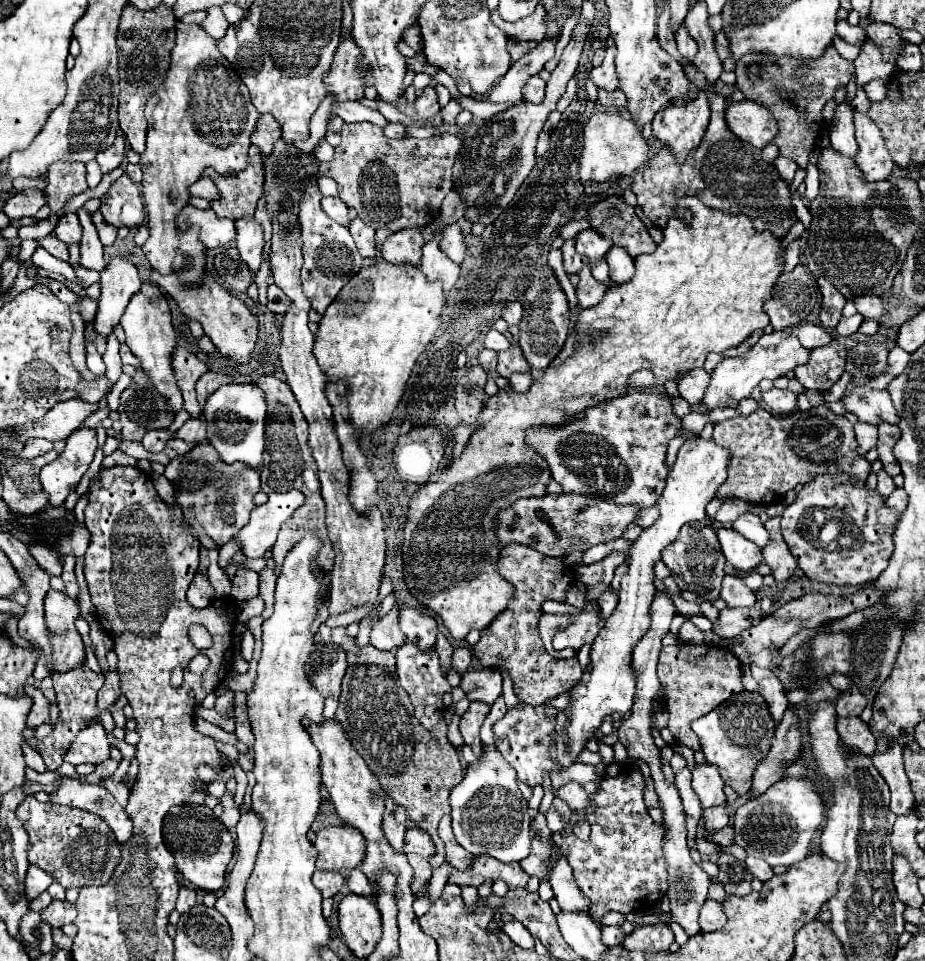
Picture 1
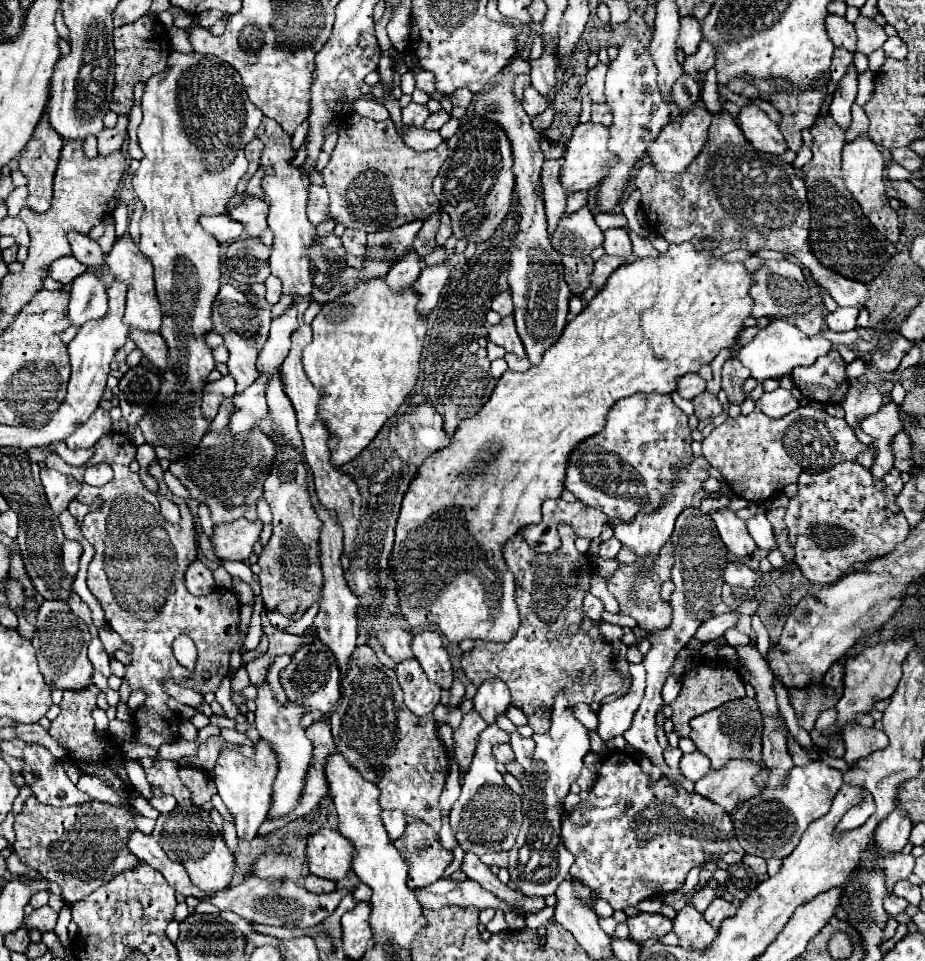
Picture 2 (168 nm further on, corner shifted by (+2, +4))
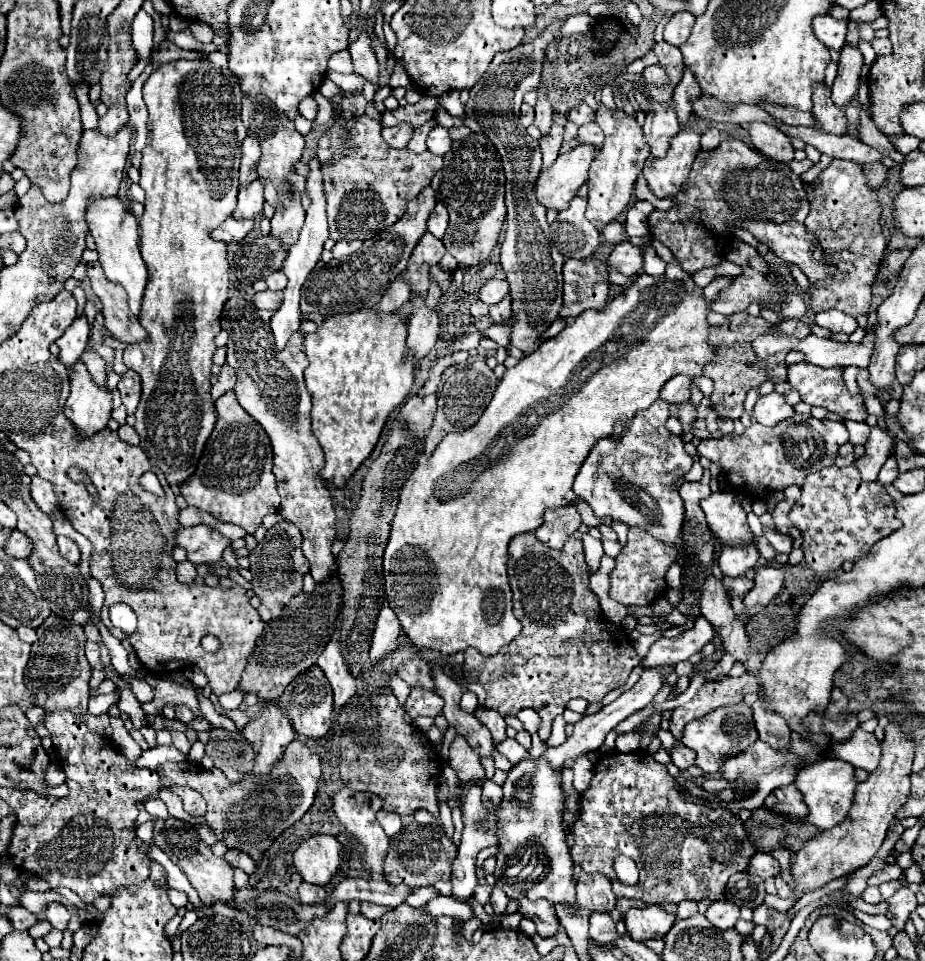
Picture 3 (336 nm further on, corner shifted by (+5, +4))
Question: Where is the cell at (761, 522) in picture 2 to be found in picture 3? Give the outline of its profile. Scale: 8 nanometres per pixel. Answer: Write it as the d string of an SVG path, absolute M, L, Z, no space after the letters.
M762 516L762 518L764 518L764 520L762 520L762 524L764 524L764 536L766 536L768 542L774 546L774 550L776 550L776 552L790 554L790 550L792 550L792 538L790 538L788 534L780 534L780 532L774 528L770 516Z

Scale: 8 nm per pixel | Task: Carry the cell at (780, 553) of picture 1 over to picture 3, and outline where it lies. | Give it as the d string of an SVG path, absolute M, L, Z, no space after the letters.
M788 498L780 500L780 502L776 504L774 512L772 512L772 518L774 518L774 524L776 524L776 530L778 530L778 532L784 532L784 534L790 534L792 538L798 538L798 536L800 536L800 530L798 530L798 528L790 522L790 518L788 518L788 512L792 510L794 504L796 504L796 502L794 502L794 500L788 500Z

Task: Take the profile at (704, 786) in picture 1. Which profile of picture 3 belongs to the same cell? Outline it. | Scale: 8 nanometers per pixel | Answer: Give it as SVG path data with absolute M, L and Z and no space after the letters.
M676 742L676 744L672 746L672 750L670 750L670 756L672 756L674 766L678 766L680 770L684 770L684 768L688 768L688 766L694 764L694 756L696 756L696 754L692 754L692 750L688 750L684 744Z

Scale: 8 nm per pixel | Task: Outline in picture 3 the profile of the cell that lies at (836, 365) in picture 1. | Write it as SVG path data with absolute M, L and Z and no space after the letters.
M798 362L798 364L790 364L788 366L788 384L798 390L802 402L810 404L810 406L822 406L830 412L836 412L842 420L854 420L854 422L866 422L868 412L864 408L862 396L860 394L850 394L844 380L842 380L842 368L834 366L834 368L820 368L814 366L810 362Z

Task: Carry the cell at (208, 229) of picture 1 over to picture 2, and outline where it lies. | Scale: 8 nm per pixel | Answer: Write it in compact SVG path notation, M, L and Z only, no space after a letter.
M201 216L199 218L205 232L213 234L219 242L231 242L243 234L243 224L229 216Z

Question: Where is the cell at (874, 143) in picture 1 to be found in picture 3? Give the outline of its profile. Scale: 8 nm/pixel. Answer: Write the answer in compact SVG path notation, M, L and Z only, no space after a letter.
M832 160L808 190L808 202L810 214L804 222L804 228L806 232L814 234L814 242L822 250L822 260L828 266L836 268L836 274L832 274L830 278L812 282L810 308L814 312L838 308L858 318L870 308L870 288L876 280L878 264L886 250L886 242L880 230L882 210L876 194L866 186L860 164L850 160Z

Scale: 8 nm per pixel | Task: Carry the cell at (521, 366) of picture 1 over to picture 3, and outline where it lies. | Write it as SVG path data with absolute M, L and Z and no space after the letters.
M506 296L506 298L504 298L504 302L498 302L496 306L490 306L490 318L492 318L496 324L500 324L500 322L508 320L508 318L510 318L510 314L512 314L510 304L512 304L512 298L510 298L510 296Z

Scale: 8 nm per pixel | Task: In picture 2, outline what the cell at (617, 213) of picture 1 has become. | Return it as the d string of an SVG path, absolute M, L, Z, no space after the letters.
M629 230L629 236L631 236L631 242L633 242L633 258L647 258L647 256L657 256L659 252L653 248L653 244L649 242L649 238L643 238L639 234L635 234L633 230Z

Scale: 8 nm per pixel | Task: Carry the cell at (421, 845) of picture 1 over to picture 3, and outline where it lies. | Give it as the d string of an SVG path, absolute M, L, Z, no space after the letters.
M406 824L400 834L390 840L390 848L384 860L384 878L388 884L406 886L434 886L438 880L450 880L450 866L456 856L454 842L444 834L438 824Z

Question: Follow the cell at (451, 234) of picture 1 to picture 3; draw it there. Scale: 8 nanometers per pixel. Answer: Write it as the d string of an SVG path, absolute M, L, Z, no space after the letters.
M436 204L434 212L430 214L430 220L428 220L428 230L436 236L436 238L442 238L444 232L446 232L446 226L448 226L448 210L444 208L444 204Z

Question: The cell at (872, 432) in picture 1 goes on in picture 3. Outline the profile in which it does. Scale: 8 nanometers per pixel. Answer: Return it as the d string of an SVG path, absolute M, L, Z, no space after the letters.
M846 366L846 368L844 368L844 382L846 382L846 386L848 386L848 390L850 390L852 394L858 394L856 374L858 374L858 368L856 368L856 366Z

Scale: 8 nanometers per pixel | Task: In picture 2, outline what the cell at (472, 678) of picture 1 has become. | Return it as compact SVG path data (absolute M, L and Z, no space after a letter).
M489 678L477 688L473 702L475 702L475 710L481 714L481 718L487 724L493 724L495 716L505 712L505 708L509 706L511 696L509 696L507 684L503 680Z

